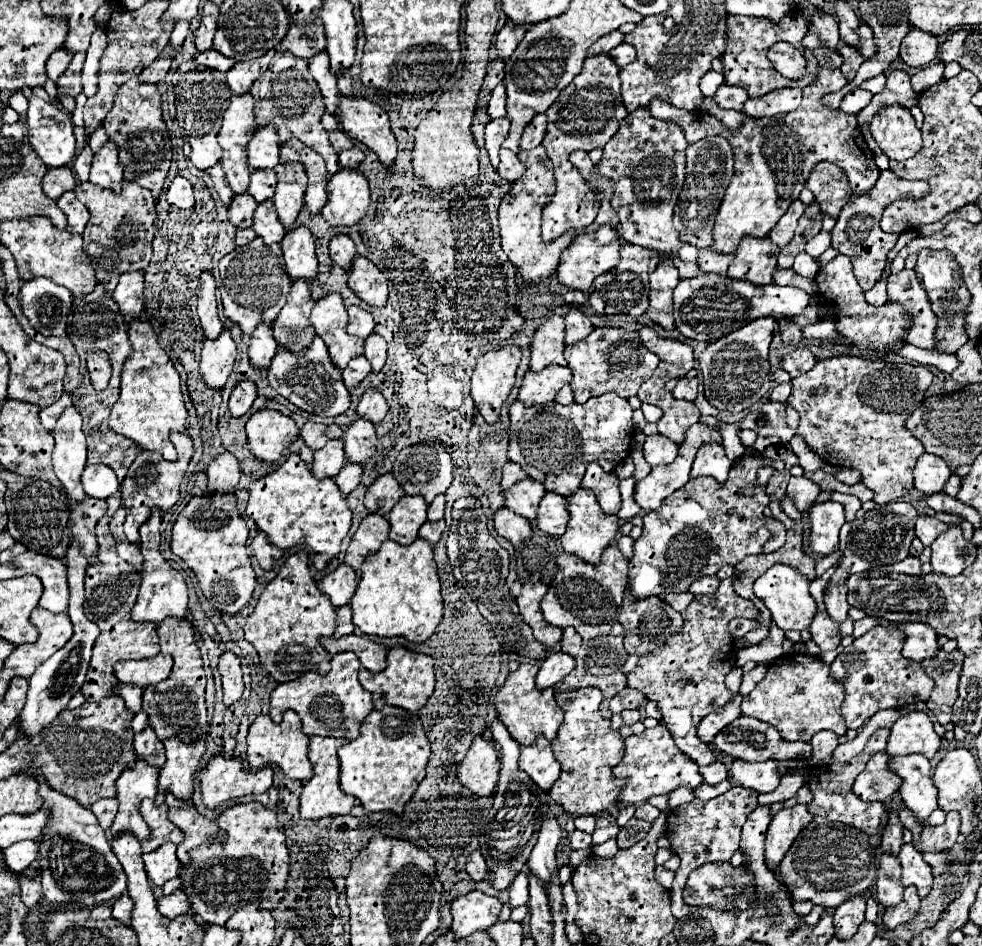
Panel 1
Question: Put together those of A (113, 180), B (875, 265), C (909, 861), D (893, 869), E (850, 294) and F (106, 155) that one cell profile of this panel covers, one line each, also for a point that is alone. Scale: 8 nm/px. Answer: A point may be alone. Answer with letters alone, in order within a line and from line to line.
A F
B
C
D
E

